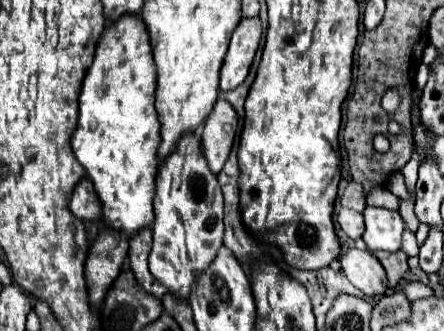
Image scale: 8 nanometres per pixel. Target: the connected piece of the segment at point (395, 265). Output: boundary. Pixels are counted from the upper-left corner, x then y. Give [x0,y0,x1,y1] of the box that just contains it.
[373,252,407,288]

